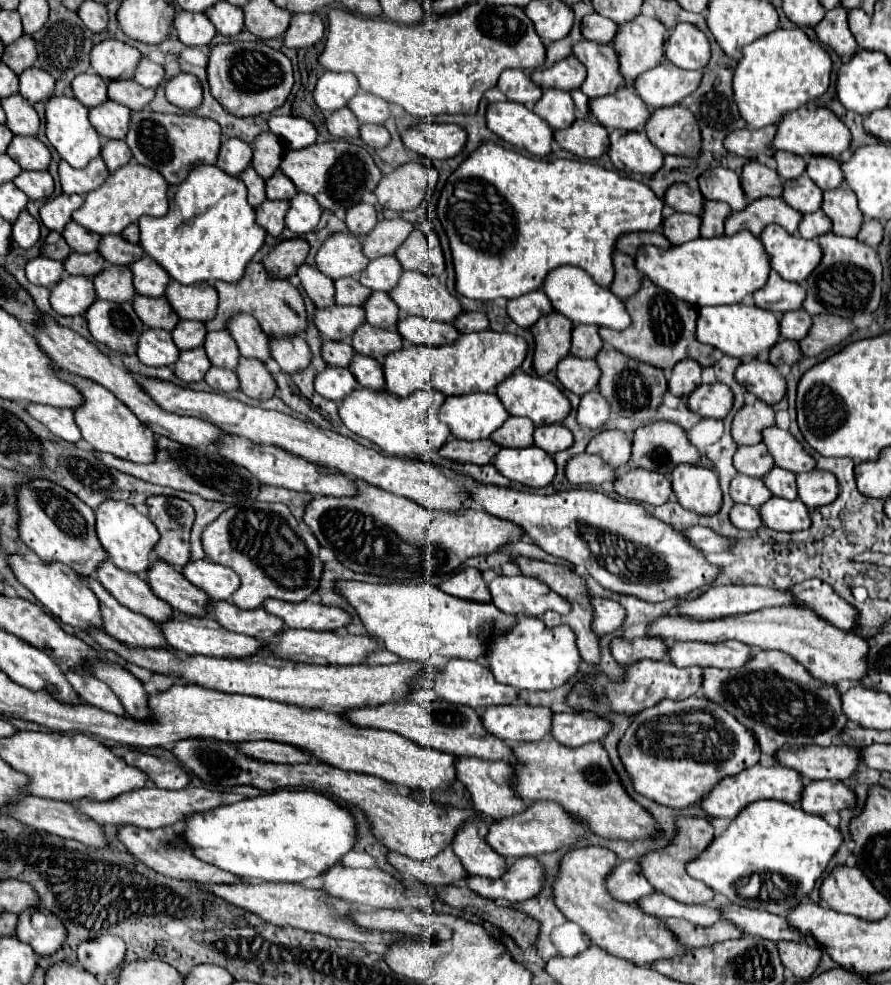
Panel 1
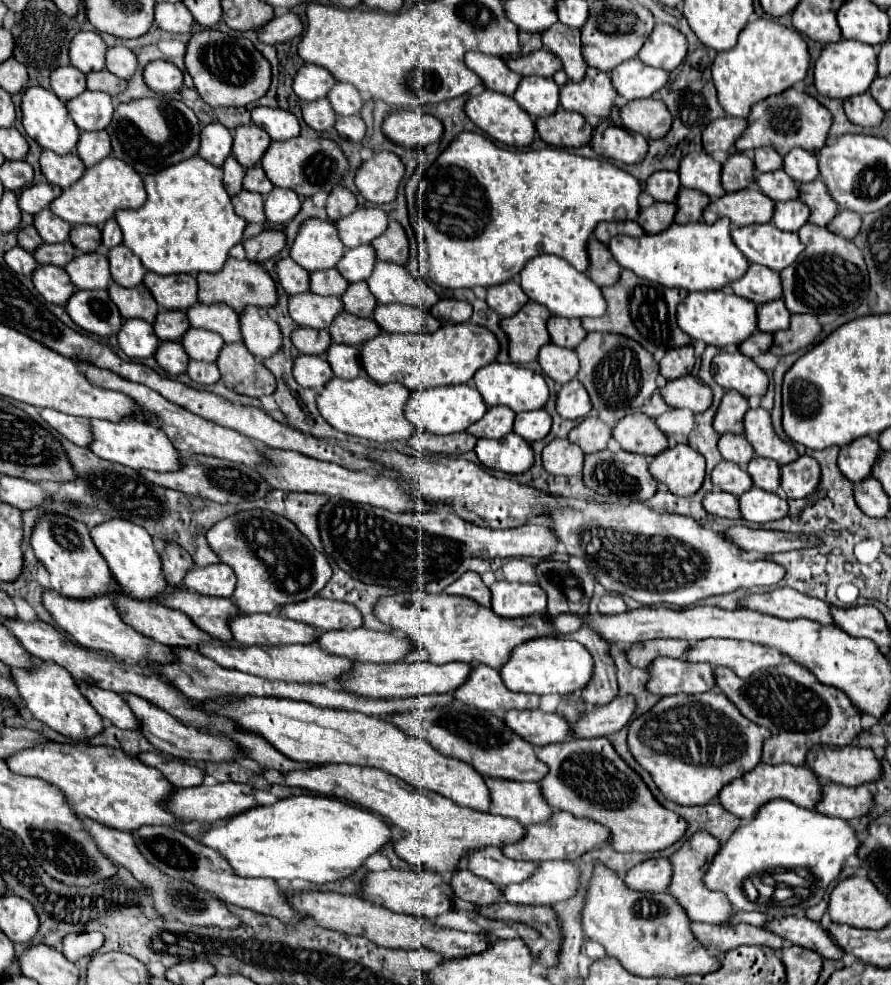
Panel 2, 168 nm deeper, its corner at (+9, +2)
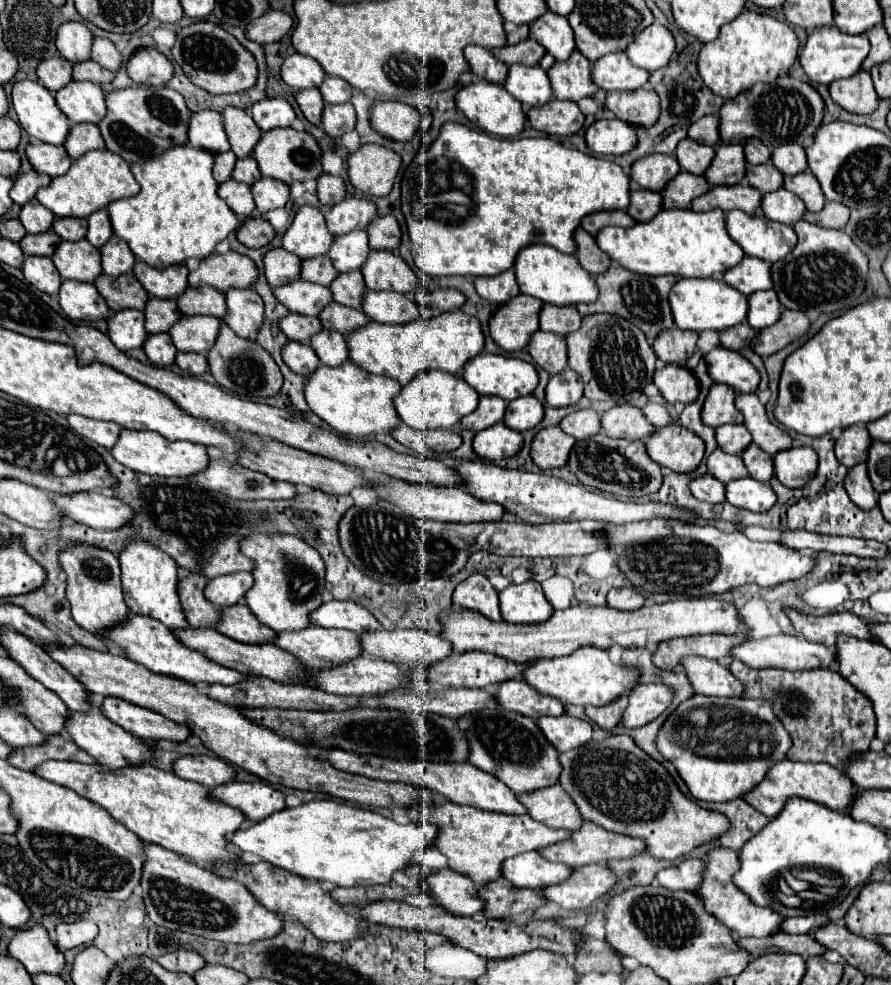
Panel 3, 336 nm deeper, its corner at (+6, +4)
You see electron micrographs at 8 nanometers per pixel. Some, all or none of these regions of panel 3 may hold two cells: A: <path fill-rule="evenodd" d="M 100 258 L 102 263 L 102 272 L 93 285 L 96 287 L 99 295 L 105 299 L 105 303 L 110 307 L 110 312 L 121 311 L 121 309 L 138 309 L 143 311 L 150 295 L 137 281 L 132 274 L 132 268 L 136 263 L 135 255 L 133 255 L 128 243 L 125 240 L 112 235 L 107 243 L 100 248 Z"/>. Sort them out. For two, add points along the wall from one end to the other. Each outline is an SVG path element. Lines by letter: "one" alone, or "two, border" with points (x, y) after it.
A: two, border (102, 272), (110, 276), (131, 272)

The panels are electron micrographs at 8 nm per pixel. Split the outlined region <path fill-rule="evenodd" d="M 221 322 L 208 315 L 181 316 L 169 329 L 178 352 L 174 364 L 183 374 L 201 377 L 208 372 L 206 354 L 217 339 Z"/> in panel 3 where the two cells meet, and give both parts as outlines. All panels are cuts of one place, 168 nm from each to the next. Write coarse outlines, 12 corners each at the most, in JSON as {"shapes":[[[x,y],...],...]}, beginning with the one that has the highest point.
{"shapes":[[[181,316],[168,331],[177,352],[206,355],[222,320]],[[178,352],[174,364],[188,376],[208,372],[207,356]]]}

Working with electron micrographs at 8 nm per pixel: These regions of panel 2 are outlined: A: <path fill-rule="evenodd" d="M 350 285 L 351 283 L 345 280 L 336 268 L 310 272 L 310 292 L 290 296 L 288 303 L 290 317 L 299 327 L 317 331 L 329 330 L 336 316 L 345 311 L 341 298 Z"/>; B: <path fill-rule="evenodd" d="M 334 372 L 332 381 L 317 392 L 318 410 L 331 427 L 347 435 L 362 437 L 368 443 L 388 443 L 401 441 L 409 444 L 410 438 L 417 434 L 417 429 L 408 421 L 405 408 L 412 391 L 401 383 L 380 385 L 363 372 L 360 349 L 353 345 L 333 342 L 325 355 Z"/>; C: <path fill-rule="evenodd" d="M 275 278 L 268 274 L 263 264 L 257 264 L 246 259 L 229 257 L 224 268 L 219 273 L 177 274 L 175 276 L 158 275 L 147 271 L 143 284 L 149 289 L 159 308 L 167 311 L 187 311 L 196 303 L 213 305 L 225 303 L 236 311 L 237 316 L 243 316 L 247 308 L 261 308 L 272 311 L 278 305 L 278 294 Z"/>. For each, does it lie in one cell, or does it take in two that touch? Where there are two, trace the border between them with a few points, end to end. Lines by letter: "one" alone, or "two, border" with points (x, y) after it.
A: two, border (310, 292), (325, 295), (340, 298)
B: two, border (363, 373), (348, 379), (334, 376)
C: two, border (196, 275), (197, 300), (199, 302)

